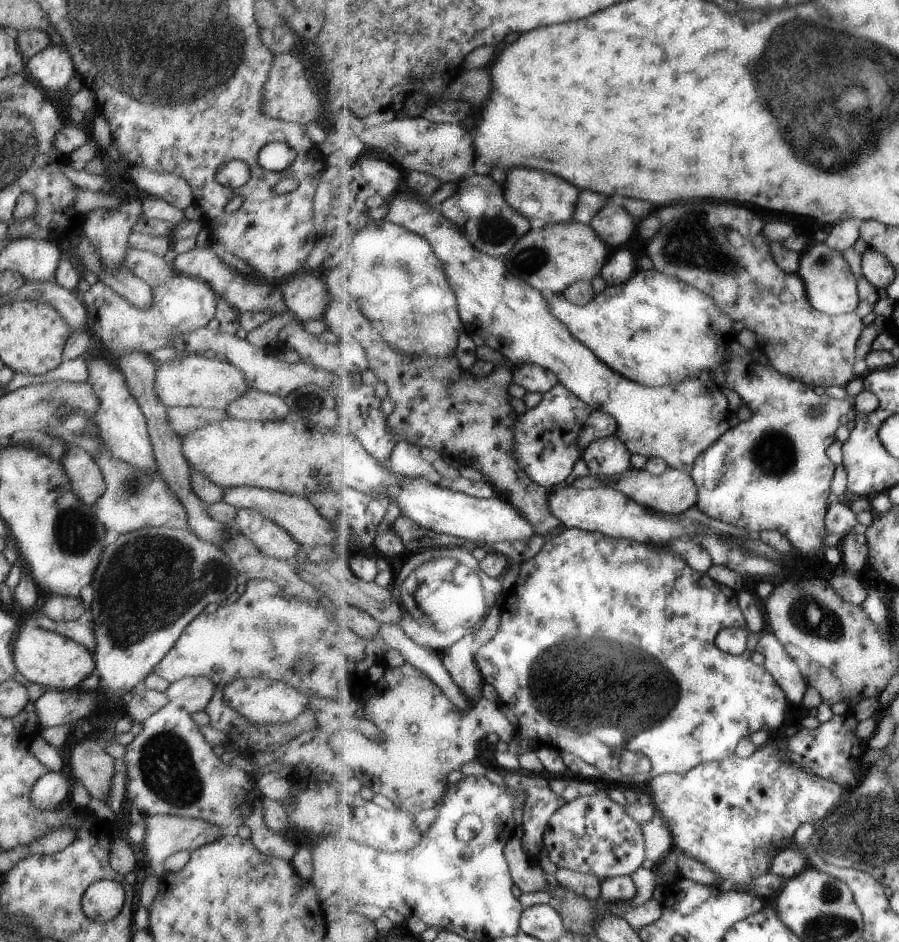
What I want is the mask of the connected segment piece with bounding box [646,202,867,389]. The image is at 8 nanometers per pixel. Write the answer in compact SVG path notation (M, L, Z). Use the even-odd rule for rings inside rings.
M688 202L668 206L658 215L664 226L646 251L655 264L654 268L702 290L707 296L712 296L718 307L734 321L743 321L746 328L756 333L758 349L769 358L772 366L814 388L846 388L857 377L854 364L858 359L858 342L867 327L862 316L858 313L831 315L818 310L808 296L804 278L799 273L786 273L777 264L772 246L764 240L764 220L758 214L736 204Z

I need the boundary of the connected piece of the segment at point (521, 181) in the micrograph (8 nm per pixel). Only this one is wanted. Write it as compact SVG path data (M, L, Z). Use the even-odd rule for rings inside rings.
M516 168L516 172L510 172L510 176L508 176L508 201L516 210L537 225L561 224L575 220L576 214L579 212L580 194L582 191L578 190L574 184L570 184L564 178L558 178L554 174L548 174L548 172ZM512 176L514 176L514 184L512 184Z

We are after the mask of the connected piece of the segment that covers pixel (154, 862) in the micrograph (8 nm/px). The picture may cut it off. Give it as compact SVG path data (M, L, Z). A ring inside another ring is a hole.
M148 815L145 820L145 841L146 854L150 858L150 867L154 875L160 879L167 871L165 870L165 861L179 851L192 851L206 844L221 838L226 831L217 828L201 819L192 819L189 817L178 817L175 815Z

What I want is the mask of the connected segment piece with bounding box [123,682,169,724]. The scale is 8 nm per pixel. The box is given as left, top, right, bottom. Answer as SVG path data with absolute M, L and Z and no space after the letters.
M142 682L136 686L136 689L128 697L123 712L129 716L134 724L144 723L168 702L169 699L165 693L148 689Z

